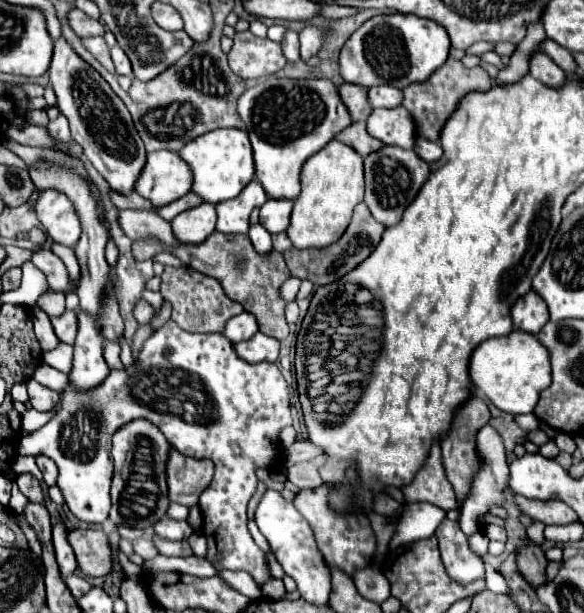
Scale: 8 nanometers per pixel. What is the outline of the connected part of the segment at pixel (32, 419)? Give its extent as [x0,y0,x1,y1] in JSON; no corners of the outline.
[23,409,55,431]

